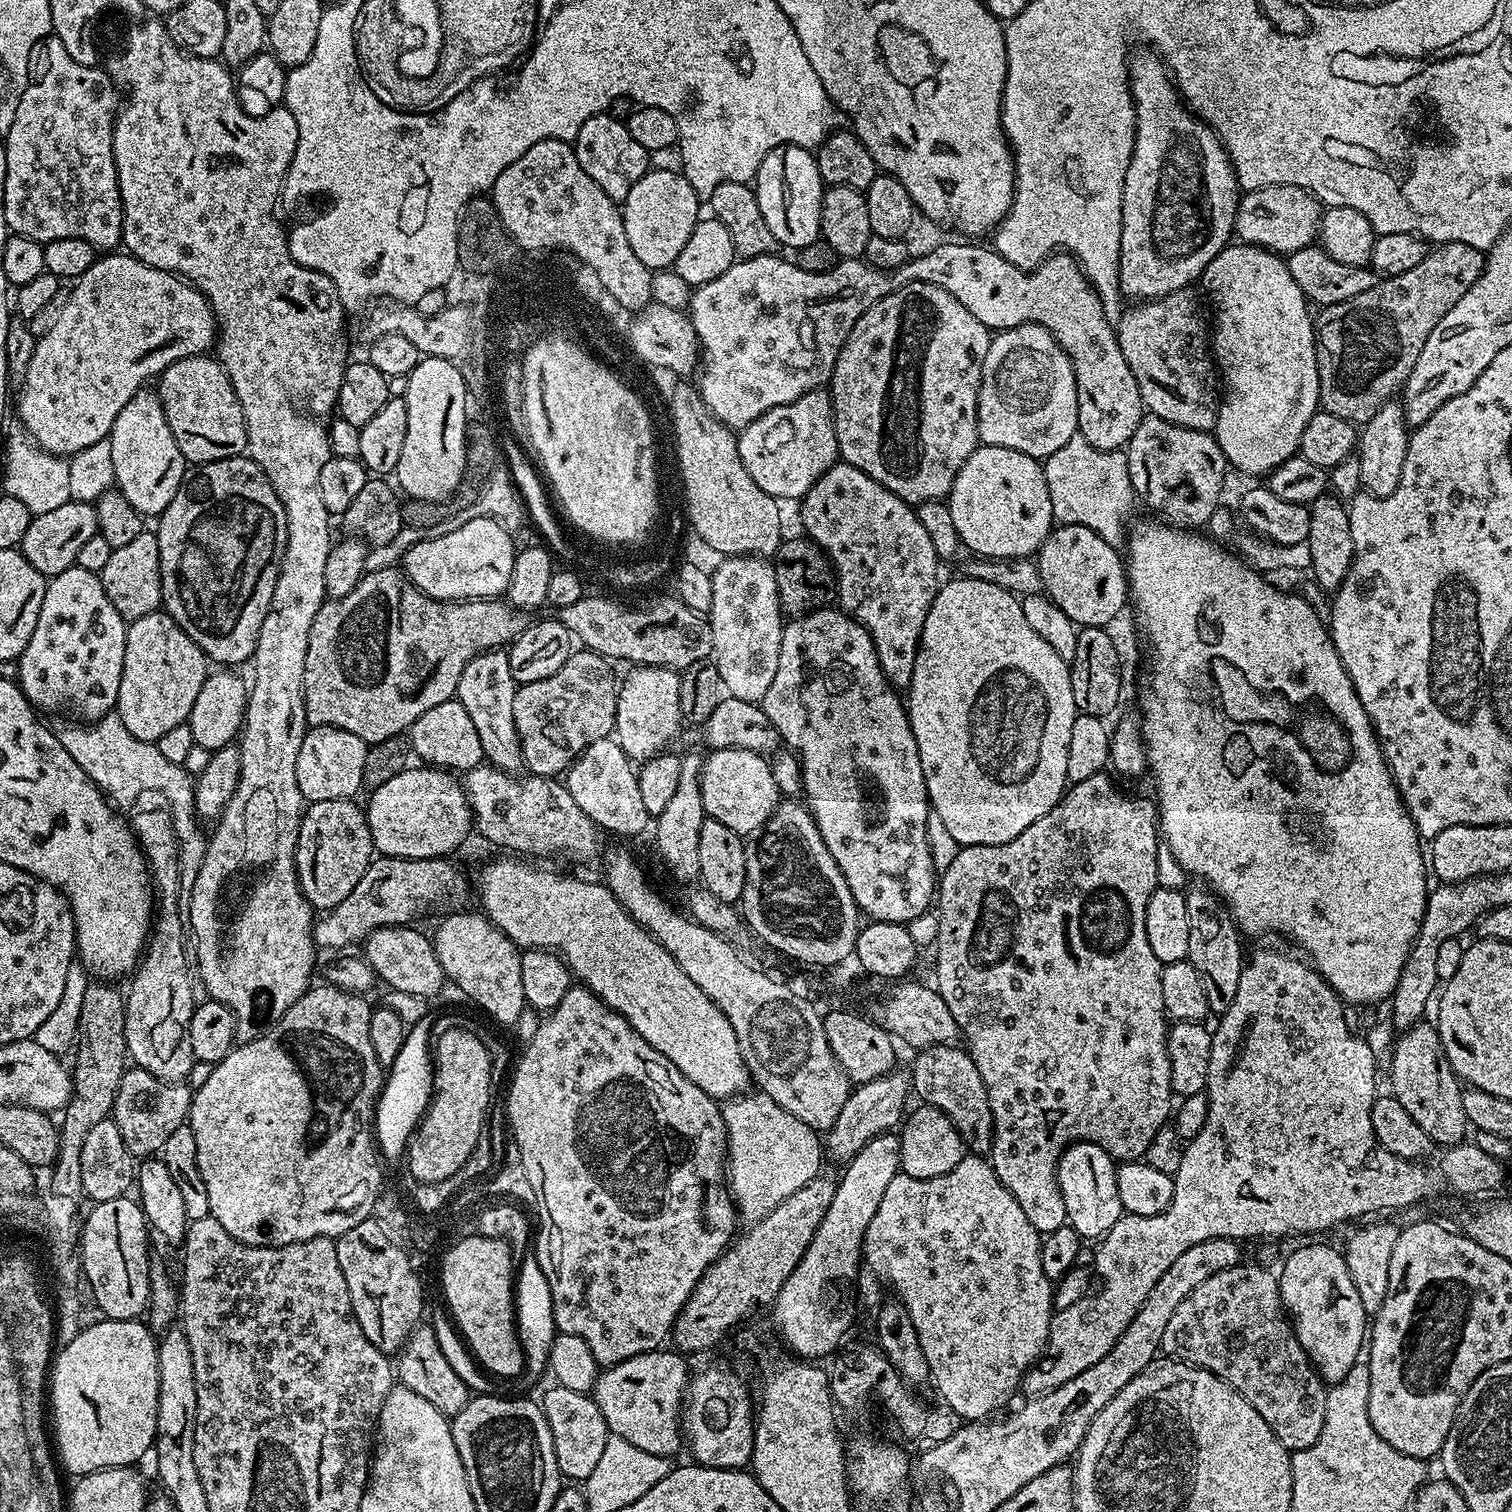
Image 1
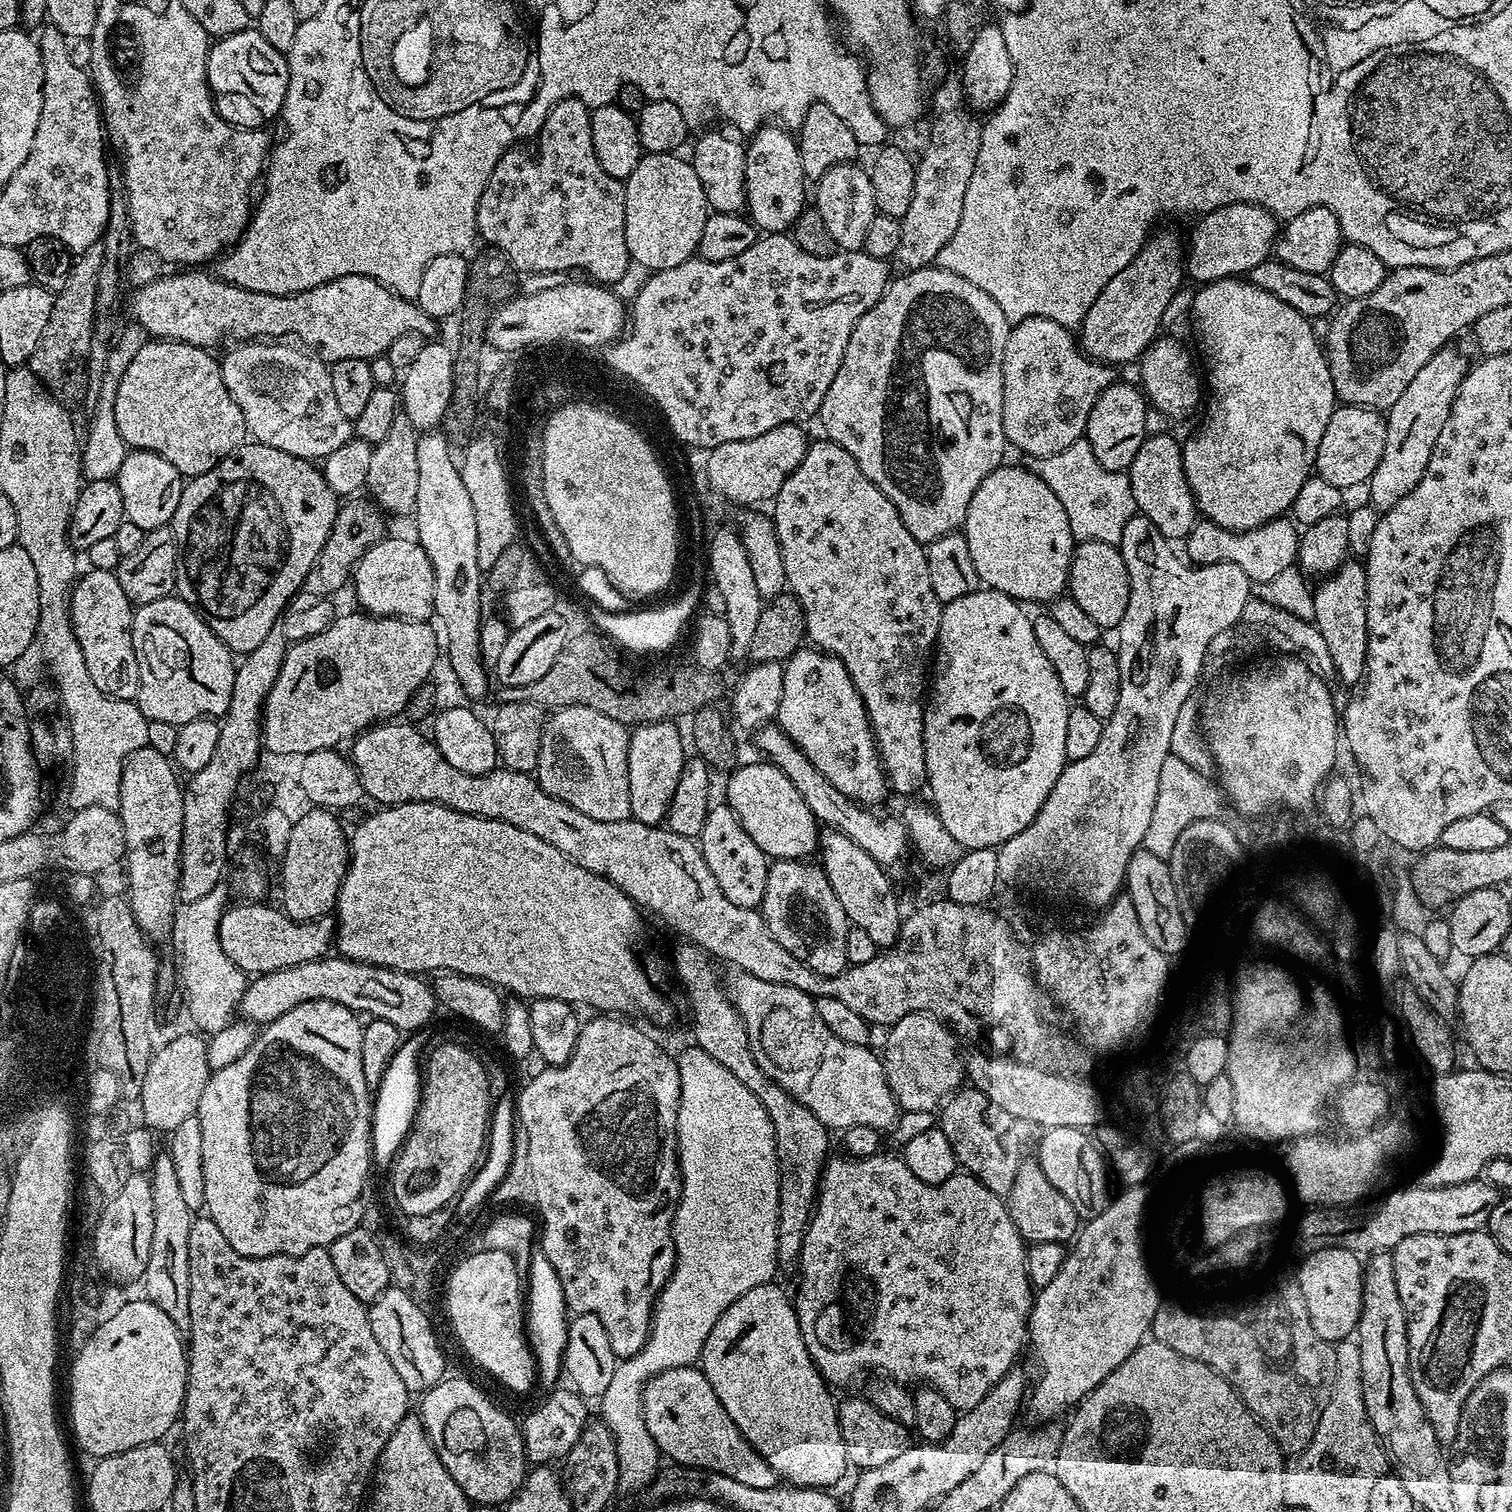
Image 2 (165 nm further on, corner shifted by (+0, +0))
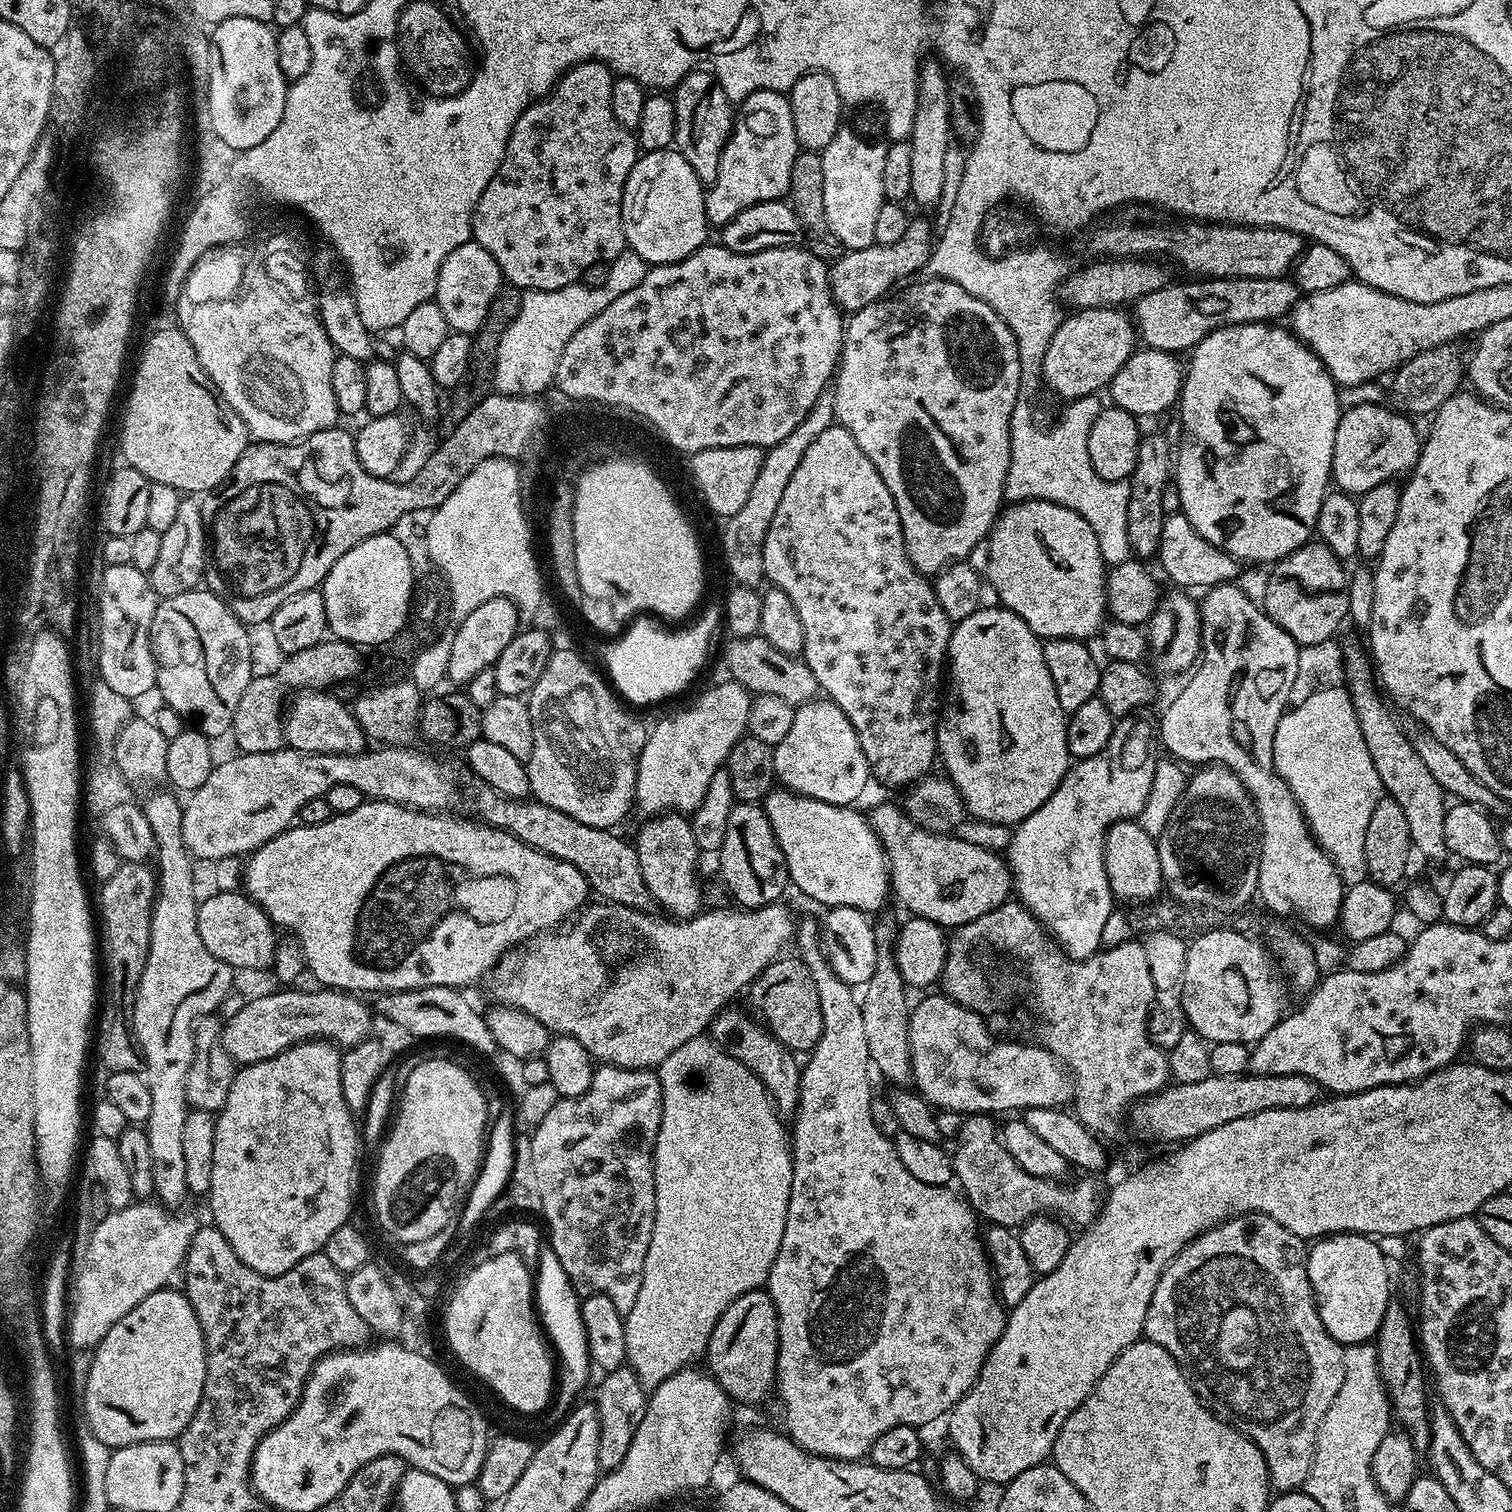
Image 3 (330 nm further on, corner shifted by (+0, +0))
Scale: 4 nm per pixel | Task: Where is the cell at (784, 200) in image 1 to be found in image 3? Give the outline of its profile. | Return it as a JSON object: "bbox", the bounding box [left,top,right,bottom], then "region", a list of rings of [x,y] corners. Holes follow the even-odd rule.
{"bbox":[704,90,797,225],"region":[[[758,90],[739,101],[732,132],[722,150],[722,162],[718,162],[718,178],[714,178],[704,197],[709,225],[729,224],[739,212],[758,202],[787,197],[790,170],[797,155],[794,118],[785,93]]]}

